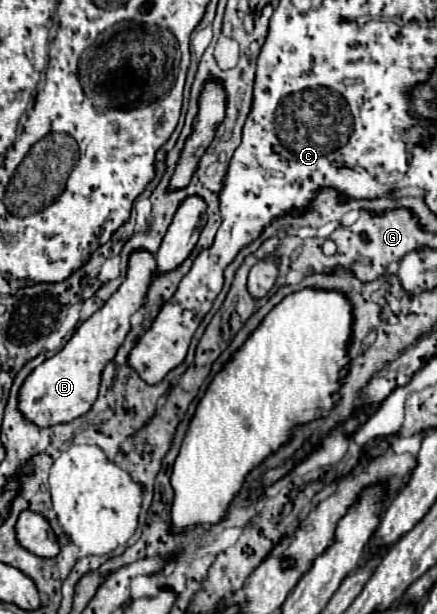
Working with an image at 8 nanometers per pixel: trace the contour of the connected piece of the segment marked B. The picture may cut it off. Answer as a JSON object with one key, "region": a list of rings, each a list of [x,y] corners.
{"region":[[[134,252],[128,262],[128,274],[118,292],[98,312],[94,312],[86,322],[82,322],[70,342],[56,356],[42,362],[28,376],[28,380],[20,388],[18,400],[18,408],[28,420],[40,426],[66,424],[92,408],[98,396],[102,370],[116,356],[126,334],[130,332],[130,316],[144,304],[148,286],[154,276],[154,268],[156,262],[150,252]]]}

